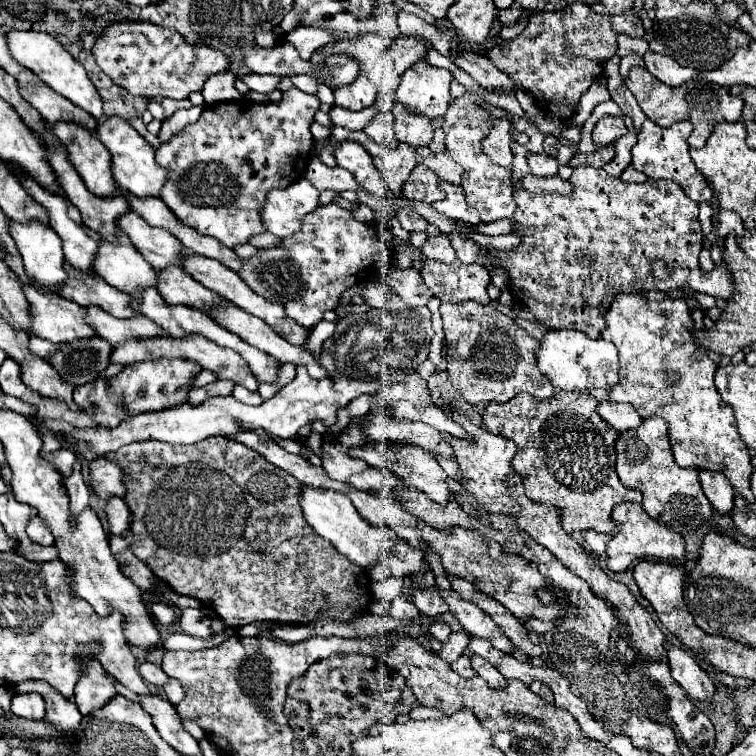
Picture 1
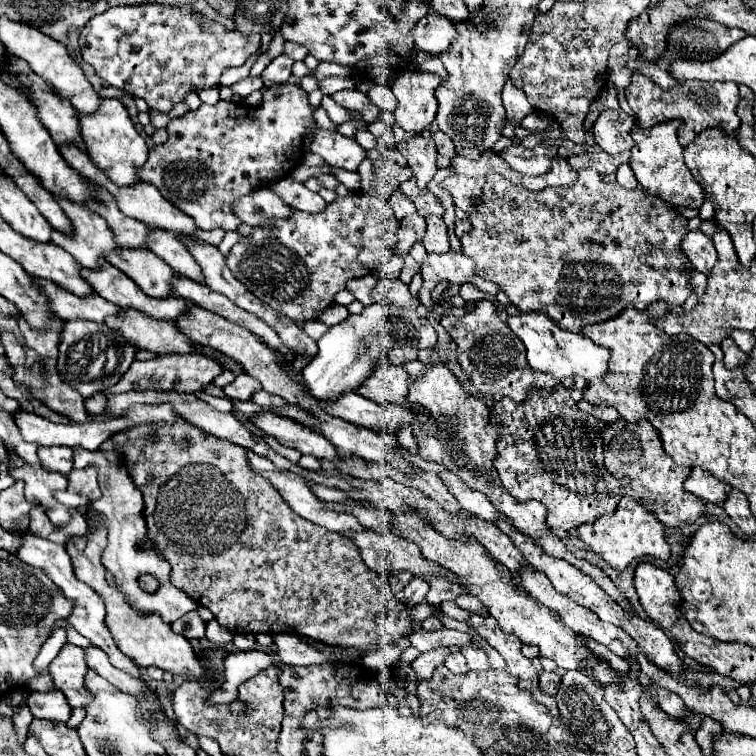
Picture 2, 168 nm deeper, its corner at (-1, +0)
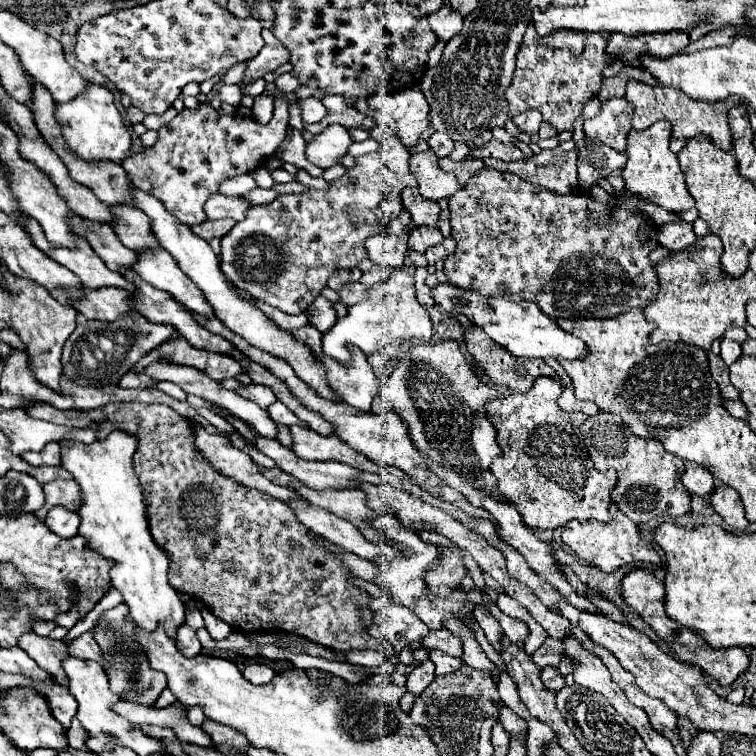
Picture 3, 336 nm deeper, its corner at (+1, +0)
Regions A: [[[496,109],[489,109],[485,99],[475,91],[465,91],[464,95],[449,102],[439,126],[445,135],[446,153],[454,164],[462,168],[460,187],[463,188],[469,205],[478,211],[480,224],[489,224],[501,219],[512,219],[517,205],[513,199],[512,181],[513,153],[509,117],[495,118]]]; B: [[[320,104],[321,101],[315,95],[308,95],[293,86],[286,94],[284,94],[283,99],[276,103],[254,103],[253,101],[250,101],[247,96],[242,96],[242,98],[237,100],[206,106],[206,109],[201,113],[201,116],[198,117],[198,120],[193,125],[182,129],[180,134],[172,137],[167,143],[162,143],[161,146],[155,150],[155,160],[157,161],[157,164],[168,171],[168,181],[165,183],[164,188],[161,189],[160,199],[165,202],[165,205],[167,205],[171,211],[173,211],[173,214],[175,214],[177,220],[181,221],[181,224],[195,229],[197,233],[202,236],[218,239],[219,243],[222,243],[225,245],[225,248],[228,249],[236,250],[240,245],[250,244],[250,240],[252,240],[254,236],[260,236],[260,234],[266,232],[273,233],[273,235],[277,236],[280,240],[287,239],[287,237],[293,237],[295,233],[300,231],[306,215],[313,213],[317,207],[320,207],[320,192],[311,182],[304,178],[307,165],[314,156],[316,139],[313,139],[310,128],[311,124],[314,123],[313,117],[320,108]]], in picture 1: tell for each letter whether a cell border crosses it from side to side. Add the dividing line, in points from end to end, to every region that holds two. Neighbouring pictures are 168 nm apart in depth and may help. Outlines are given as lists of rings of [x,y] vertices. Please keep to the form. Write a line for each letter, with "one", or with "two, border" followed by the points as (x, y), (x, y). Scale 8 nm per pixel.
A: two, border (495, 118), (480, 146), (493, 161), (510, 170)
B: two, border (303, 178), (286, 188), (272, 189), (267, 194), (261, 214), (266, 231)

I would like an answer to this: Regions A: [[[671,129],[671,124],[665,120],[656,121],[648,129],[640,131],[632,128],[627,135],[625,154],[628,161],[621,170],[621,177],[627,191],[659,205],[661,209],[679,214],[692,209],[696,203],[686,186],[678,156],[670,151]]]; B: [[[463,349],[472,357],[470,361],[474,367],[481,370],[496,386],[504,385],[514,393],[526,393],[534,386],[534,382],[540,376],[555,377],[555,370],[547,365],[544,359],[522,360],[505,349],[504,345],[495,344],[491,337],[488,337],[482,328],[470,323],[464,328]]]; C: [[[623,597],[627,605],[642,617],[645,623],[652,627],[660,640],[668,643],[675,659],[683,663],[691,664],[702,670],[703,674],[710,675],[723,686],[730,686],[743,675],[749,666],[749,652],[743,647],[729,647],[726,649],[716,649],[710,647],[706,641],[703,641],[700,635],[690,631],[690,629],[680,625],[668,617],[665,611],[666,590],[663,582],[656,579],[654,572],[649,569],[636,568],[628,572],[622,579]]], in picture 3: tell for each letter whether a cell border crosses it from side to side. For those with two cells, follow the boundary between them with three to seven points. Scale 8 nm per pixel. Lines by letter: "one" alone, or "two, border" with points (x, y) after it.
A: one
B: one
C: one

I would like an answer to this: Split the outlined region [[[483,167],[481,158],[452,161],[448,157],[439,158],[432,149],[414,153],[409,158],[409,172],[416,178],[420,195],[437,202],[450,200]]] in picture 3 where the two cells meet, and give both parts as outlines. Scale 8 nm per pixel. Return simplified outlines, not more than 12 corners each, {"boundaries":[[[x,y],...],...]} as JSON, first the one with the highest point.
{"boundaries":[[[432,149],[410,155],[424,199],[450,200],[461,188]],[[439,158],[439,167],[461,186],[485,167],[481,158],[466,162]]]}

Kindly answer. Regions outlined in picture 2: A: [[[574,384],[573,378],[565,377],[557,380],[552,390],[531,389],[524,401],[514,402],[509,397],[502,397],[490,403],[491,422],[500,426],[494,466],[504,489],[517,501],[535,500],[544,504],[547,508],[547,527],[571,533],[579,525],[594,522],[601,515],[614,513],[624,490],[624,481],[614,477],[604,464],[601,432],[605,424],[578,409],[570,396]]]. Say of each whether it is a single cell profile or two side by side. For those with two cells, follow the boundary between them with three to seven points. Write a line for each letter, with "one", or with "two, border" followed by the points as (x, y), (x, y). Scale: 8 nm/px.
A: one

